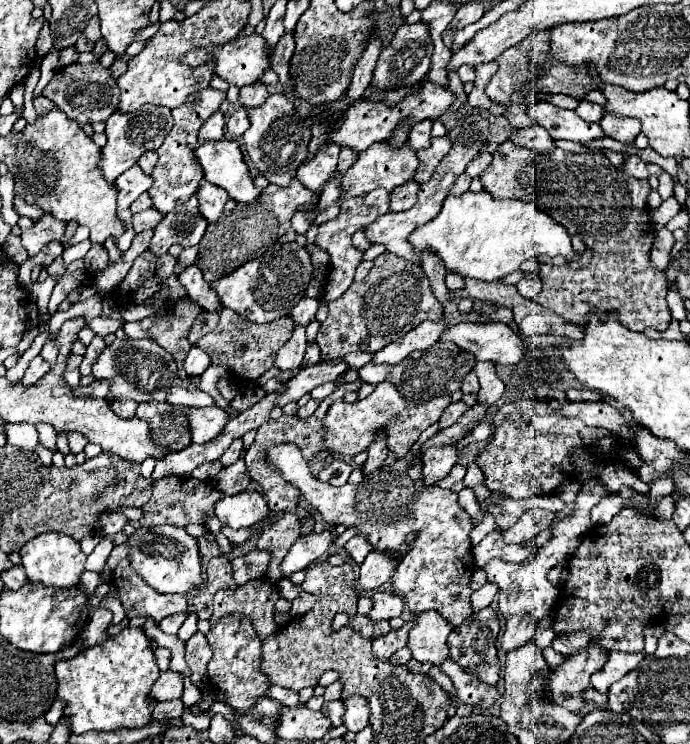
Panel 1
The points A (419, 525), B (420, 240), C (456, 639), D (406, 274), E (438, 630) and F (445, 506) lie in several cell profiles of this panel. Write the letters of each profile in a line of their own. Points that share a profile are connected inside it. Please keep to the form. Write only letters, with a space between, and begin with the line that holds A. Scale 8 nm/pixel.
A F
B
C
D
E

